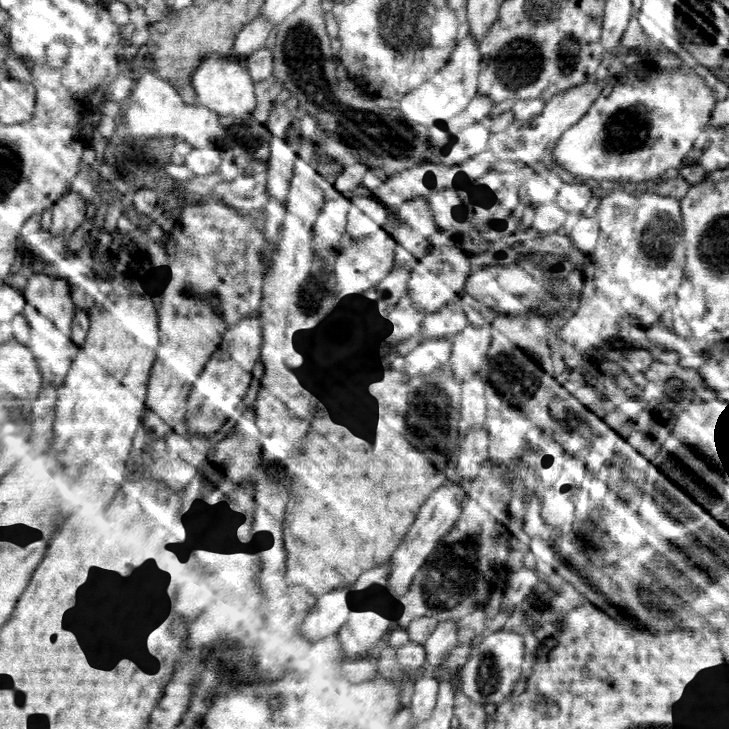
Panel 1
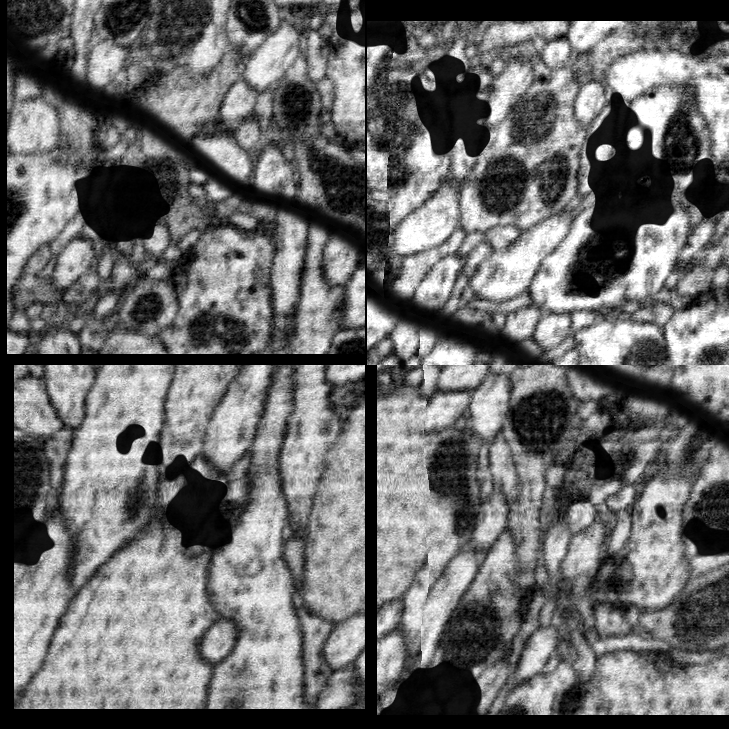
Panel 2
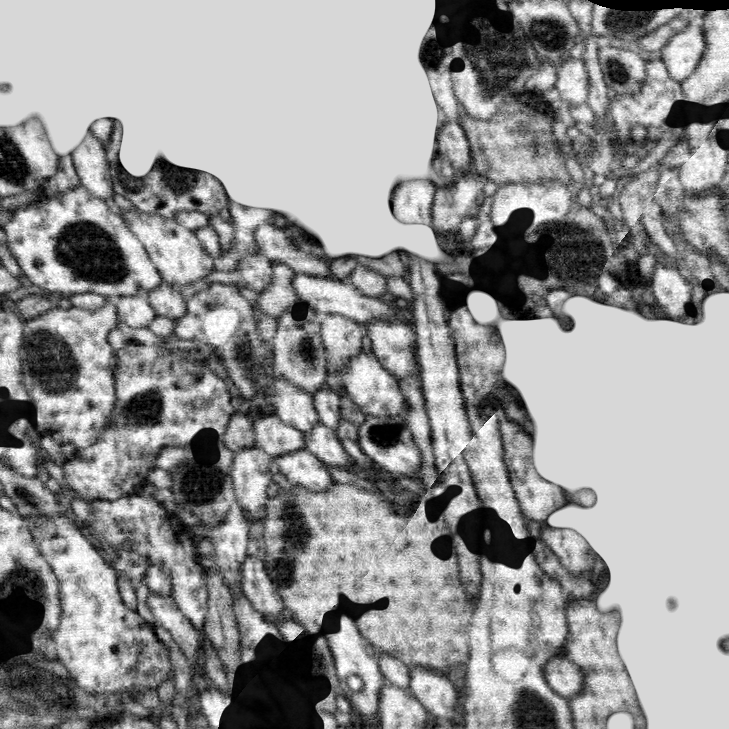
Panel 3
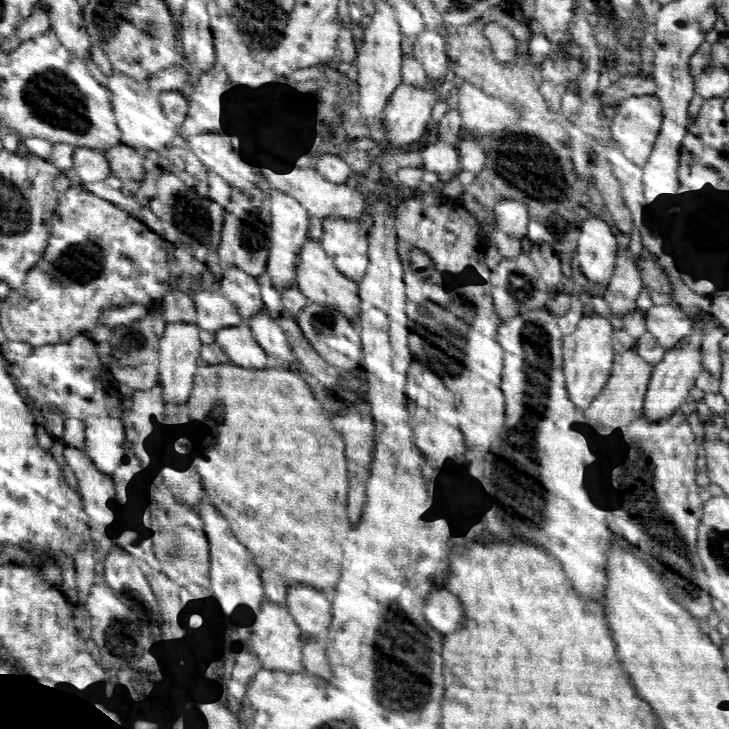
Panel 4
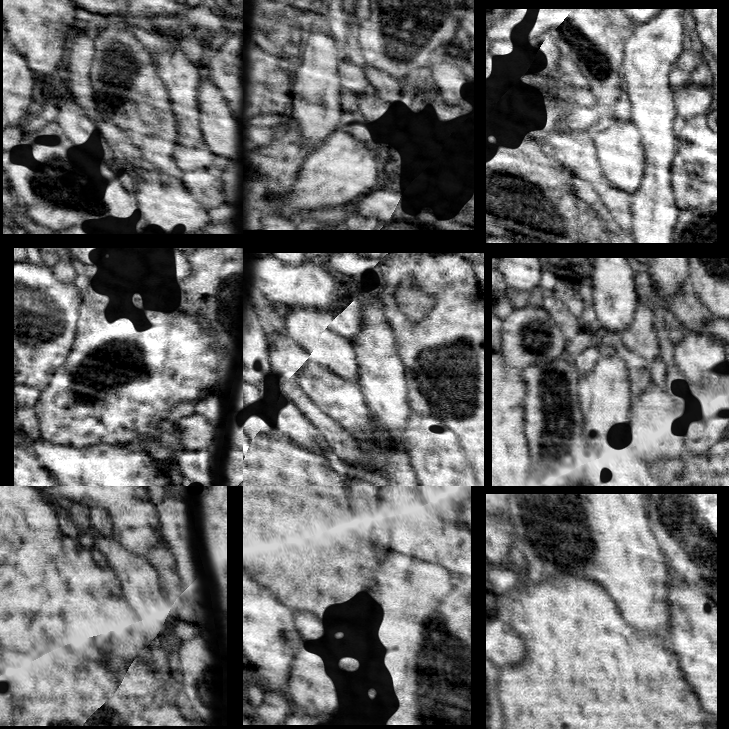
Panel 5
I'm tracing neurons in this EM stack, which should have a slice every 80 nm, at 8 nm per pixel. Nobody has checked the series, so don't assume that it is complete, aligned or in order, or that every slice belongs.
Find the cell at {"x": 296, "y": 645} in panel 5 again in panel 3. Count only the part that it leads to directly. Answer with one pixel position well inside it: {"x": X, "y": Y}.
{"x": 354, "y": 655}

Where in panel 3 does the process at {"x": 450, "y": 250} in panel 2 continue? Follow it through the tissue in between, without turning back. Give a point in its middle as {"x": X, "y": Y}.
{"x": 275, "y": 243}

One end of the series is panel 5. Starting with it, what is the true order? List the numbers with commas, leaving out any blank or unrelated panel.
5, 4, 3, 2, 1

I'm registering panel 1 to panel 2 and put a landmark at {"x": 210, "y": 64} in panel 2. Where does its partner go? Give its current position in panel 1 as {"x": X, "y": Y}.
{"x": 221, "y": 1}

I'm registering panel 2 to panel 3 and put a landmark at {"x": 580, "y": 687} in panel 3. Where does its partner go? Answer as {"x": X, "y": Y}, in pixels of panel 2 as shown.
{"x": 192, "y": 655}

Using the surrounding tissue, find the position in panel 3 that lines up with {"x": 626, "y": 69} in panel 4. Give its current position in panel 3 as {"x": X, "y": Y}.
{"x": 656, "y": 144}

